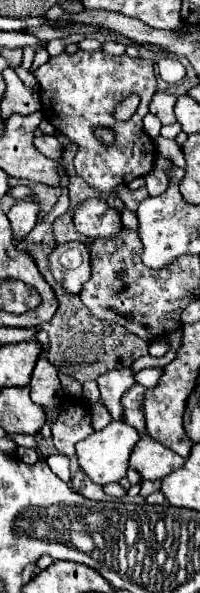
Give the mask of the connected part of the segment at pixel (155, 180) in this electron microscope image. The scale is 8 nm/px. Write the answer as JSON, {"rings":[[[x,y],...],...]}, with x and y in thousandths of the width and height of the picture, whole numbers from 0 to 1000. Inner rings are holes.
{"rings":[[[765,283],[765,287],[725,297],[725,314],[735,314],[735,320],[745,320],[745,331],[795,331],[795,327],[815,327],[815,324],[835,320],[835,310],[845,310],[835,293],[825,293],[815,287],[795,287],[795,283]]]}

